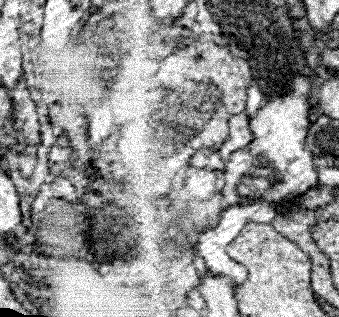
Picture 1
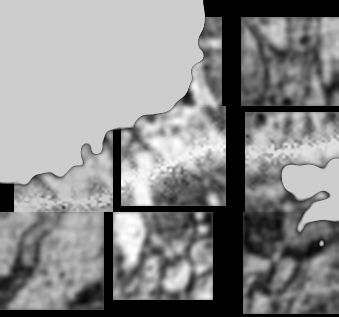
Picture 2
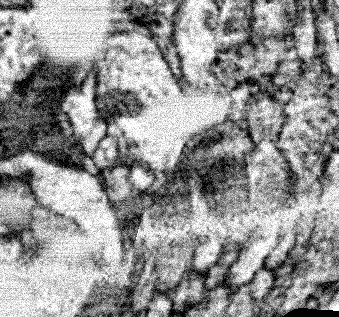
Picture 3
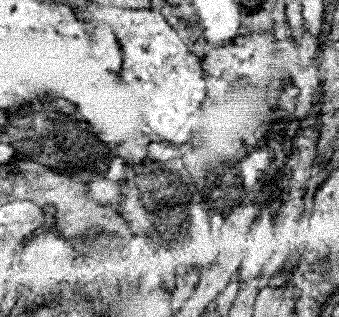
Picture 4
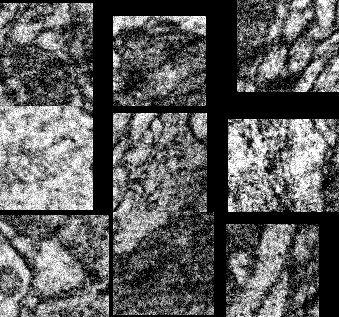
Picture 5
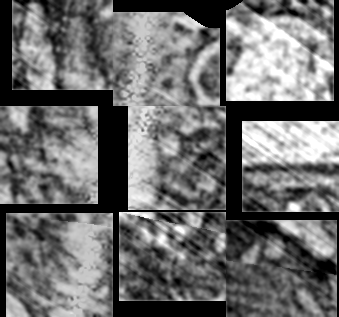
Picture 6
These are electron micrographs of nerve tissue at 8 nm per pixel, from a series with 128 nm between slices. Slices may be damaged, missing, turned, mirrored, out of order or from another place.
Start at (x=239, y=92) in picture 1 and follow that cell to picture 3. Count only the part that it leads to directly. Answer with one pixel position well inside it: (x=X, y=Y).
(x=135, y=90)

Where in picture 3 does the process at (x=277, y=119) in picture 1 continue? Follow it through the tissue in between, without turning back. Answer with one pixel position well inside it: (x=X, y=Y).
(x=68, y=190)

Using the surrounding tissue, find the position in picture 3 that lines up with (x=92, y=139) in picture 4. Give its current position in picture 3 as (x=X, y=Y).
(x=83, y=159)

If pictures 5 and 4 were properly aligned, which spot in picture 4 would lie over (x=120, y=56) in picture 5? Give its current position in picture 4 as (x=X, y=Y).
(x=15, y=149)

